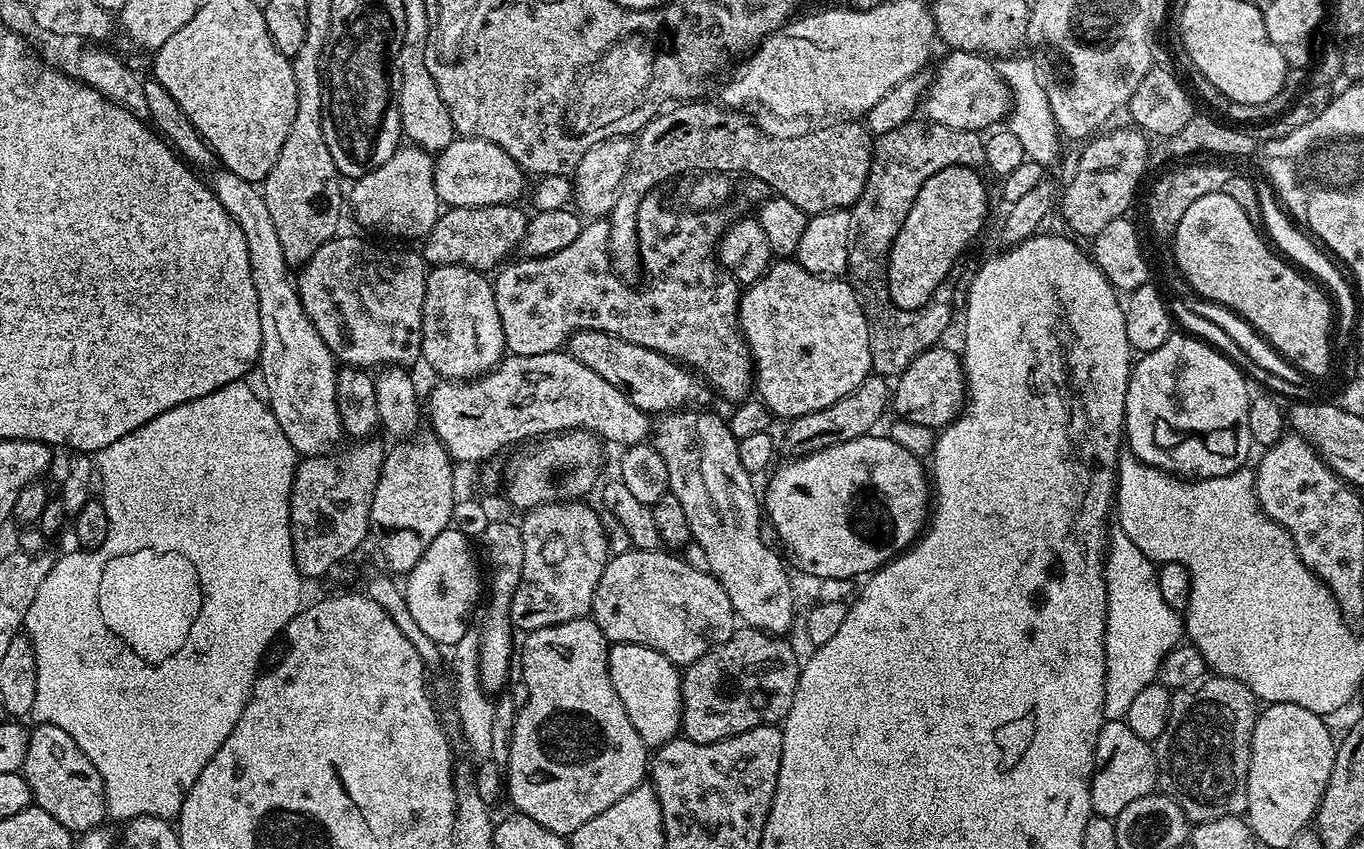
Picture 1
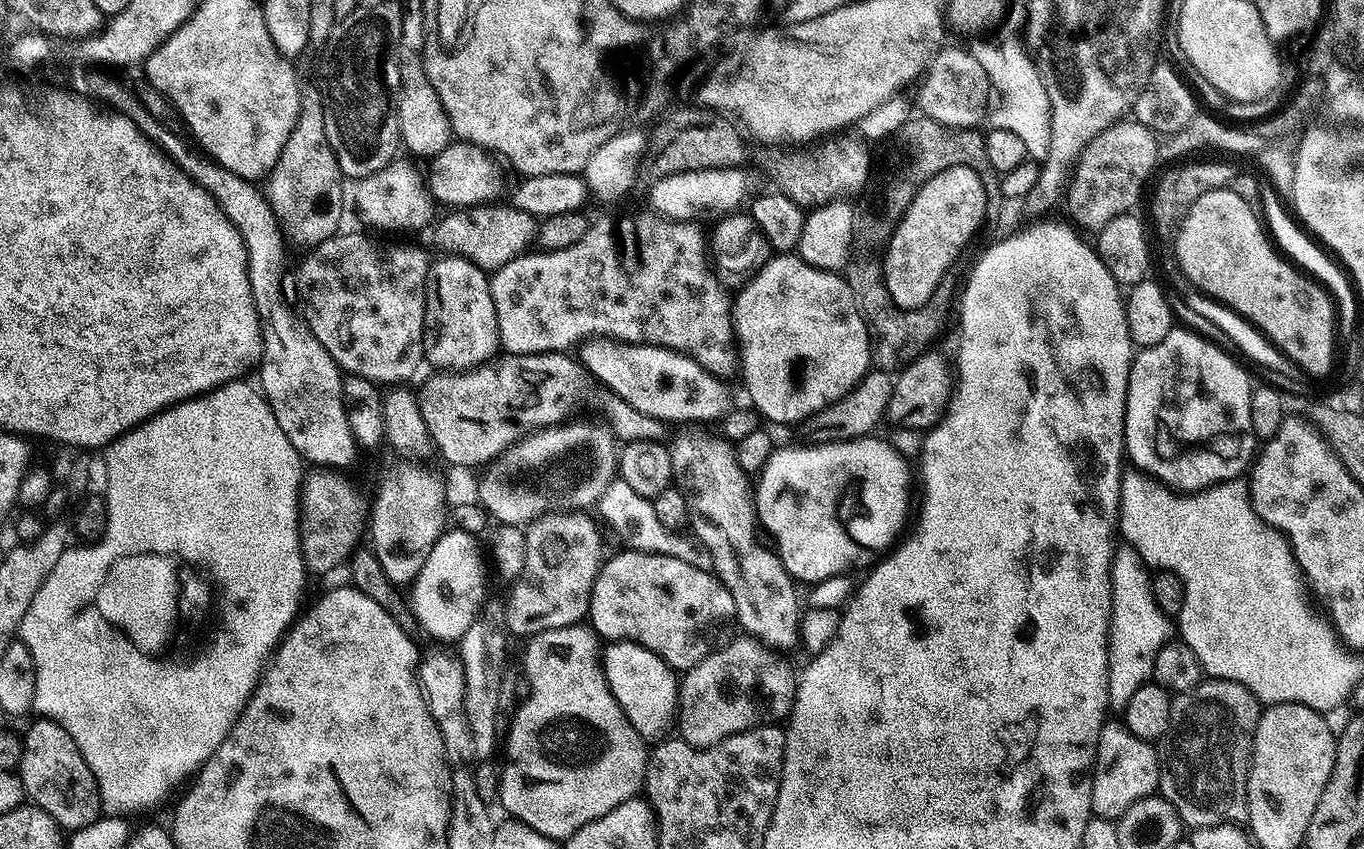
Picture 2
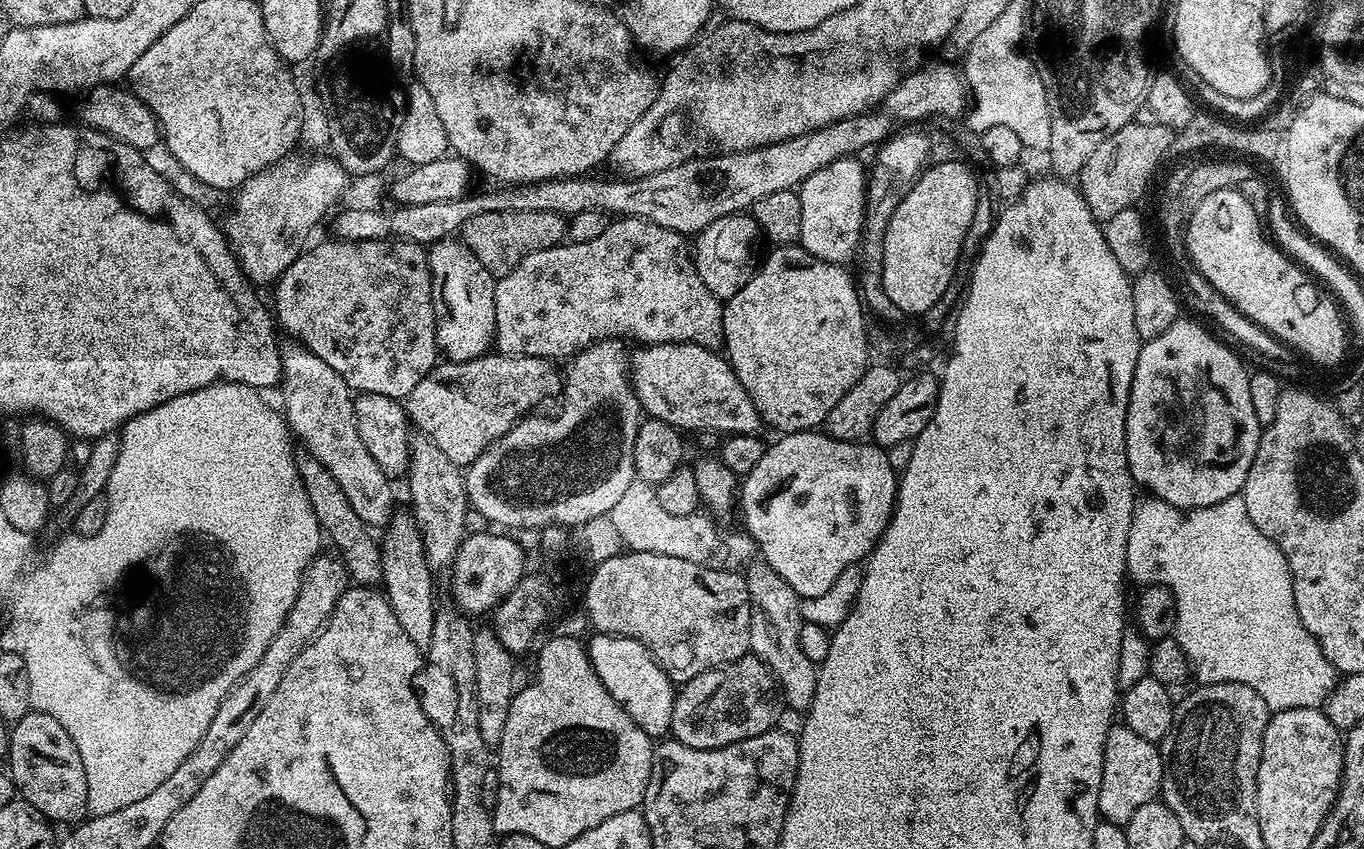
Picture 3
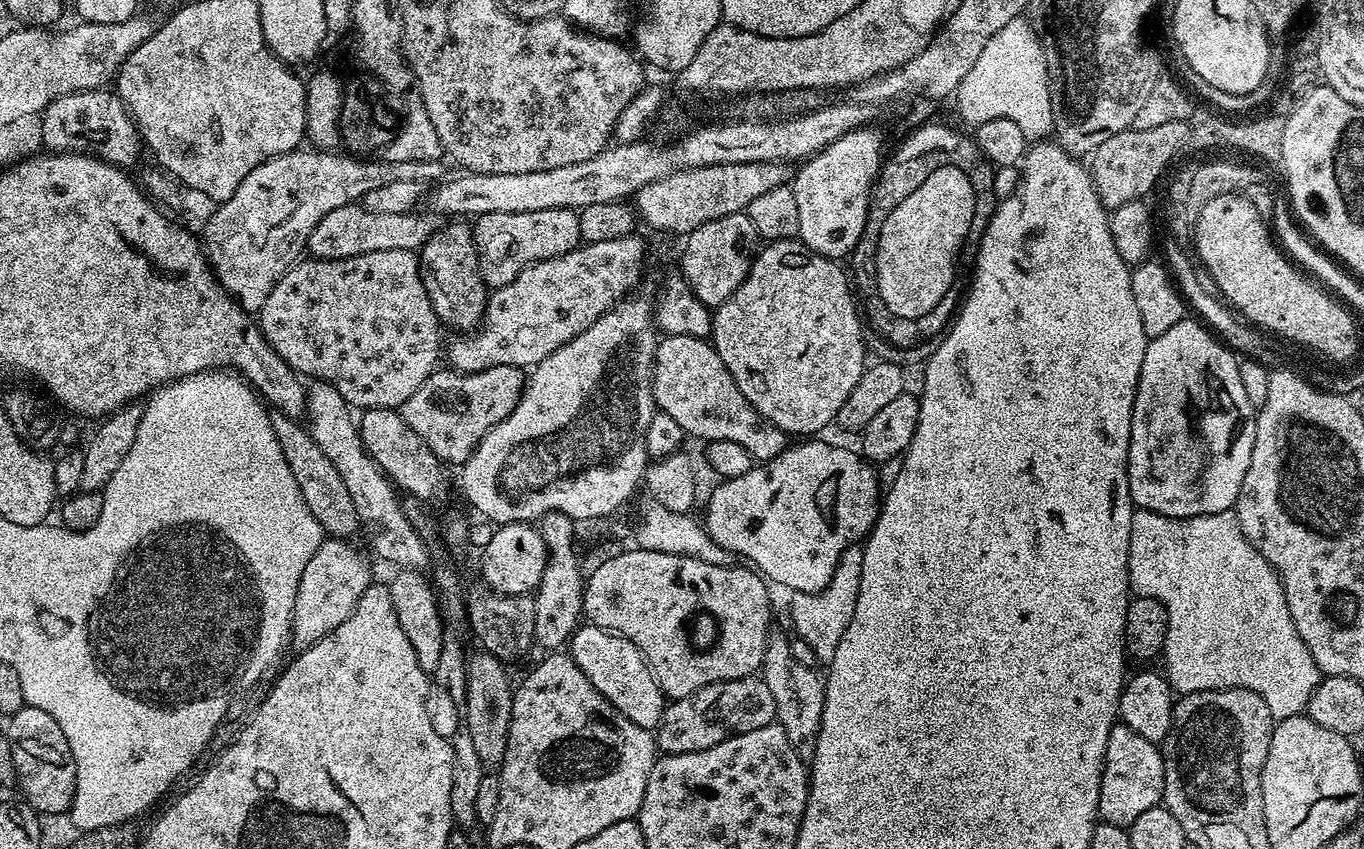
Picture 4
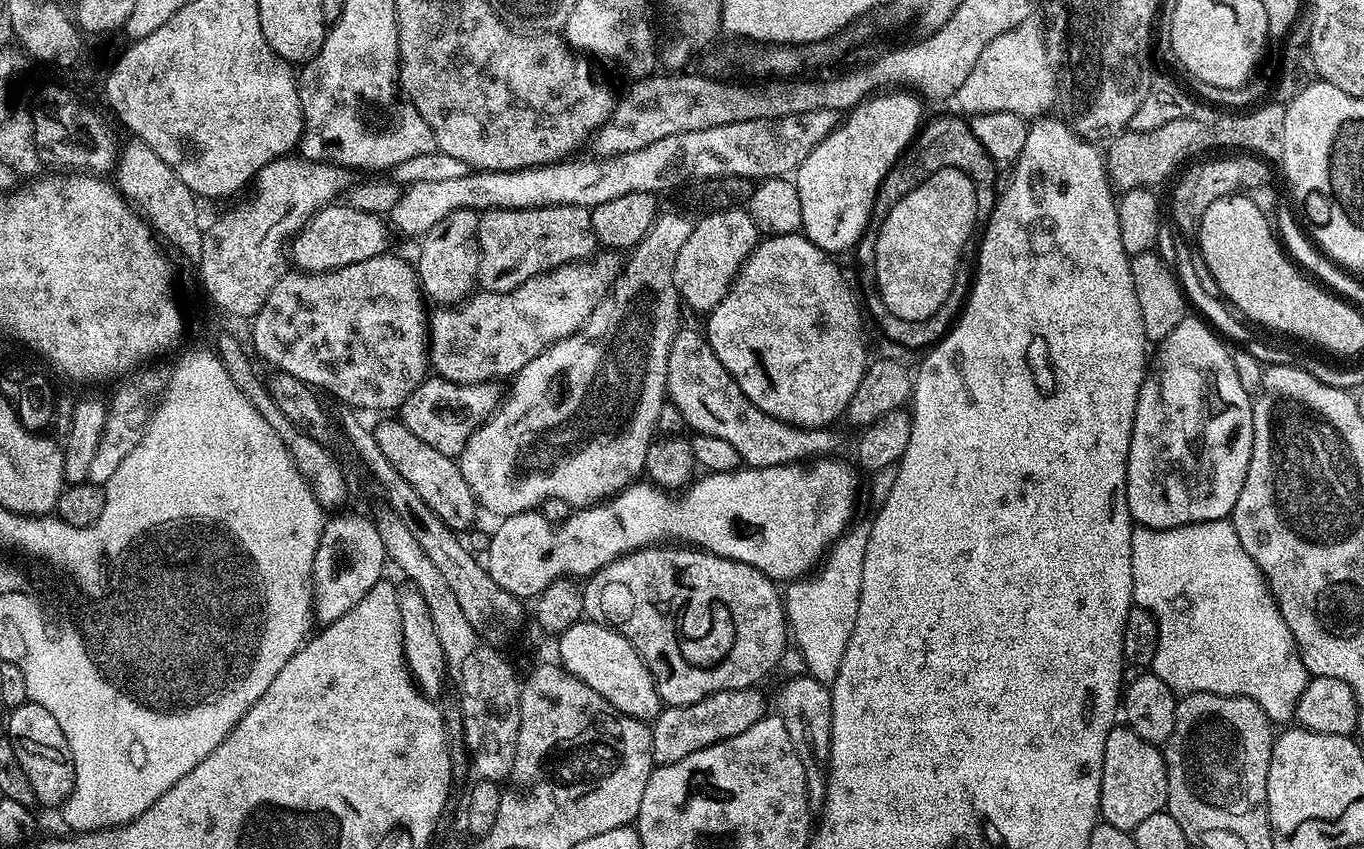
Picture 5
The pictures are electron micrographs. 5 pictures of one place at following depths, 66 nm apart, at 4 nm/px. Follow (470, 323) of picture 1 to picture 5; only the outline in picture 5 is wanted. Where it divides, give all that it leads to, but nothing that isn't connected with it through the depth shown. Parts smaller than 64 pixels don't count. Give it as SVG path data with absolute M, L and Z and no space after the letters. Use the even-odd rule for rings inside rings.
M472 208L454 210L452 214L446 214L446 218L438 222L438 226L430 226L430 230L419 241L420 257L414 260L414 267L425 297L431 301L437 300L437 305L455 306L467 300L477 287L480 243L476 235L480 217L481 213Z

